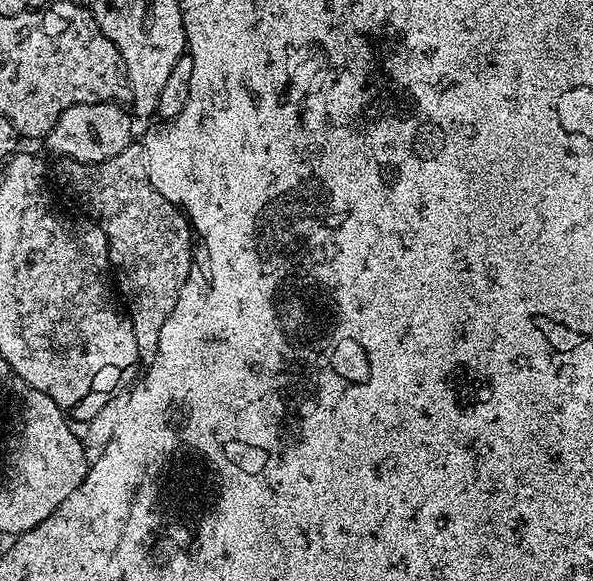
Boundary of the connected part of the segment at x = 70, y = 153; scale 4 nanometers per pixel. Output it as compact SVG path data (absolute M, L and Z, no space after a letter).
M116 102L76 104L56 120L54 129L46 135L44 145L59 159L71 158L77 162L103 162L114 158L132 145L130 138L132 114L125 105Z

